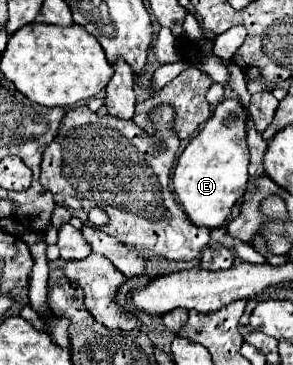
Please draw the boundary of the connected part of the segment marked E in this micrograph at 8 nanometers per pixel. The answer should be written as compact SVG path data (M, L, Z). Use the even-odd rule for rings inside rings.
M224 100L214 108L214 114L204 124L174 168L172 184L178 200L198 228L226 228L230 212L238 198L242 198L248 182L248 146L246 146L246 112L238 100Z

